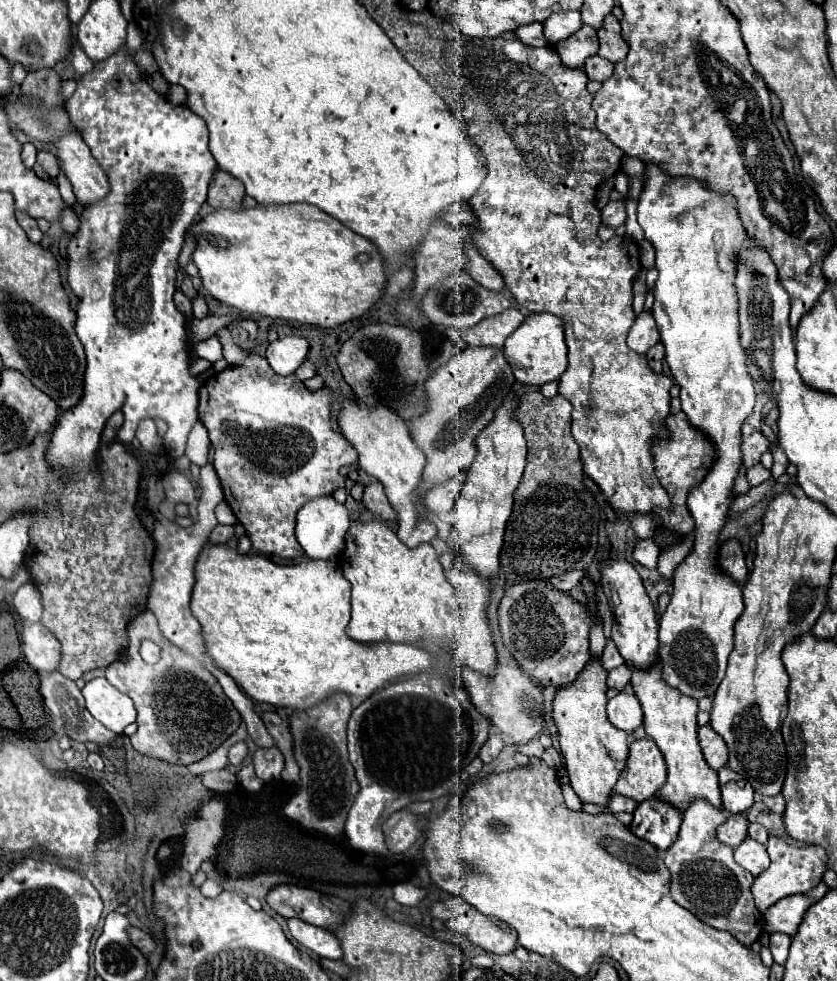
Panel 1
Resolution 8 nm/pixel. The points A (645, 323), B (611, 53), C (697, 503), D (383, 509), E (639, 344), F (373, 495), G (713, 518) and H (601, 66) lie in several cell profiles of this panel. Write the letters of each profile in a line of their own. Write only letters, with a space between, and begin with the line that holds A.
A E
B
C G
D F
H

